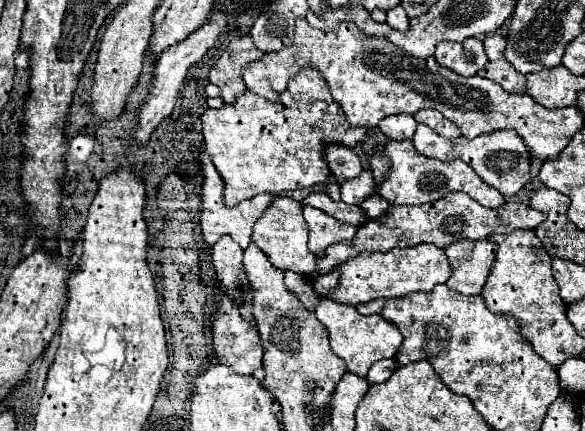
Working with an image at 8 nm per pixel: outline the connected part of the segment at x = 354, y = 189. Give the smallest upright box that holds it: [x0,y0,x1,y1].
[341,171,375,205]

